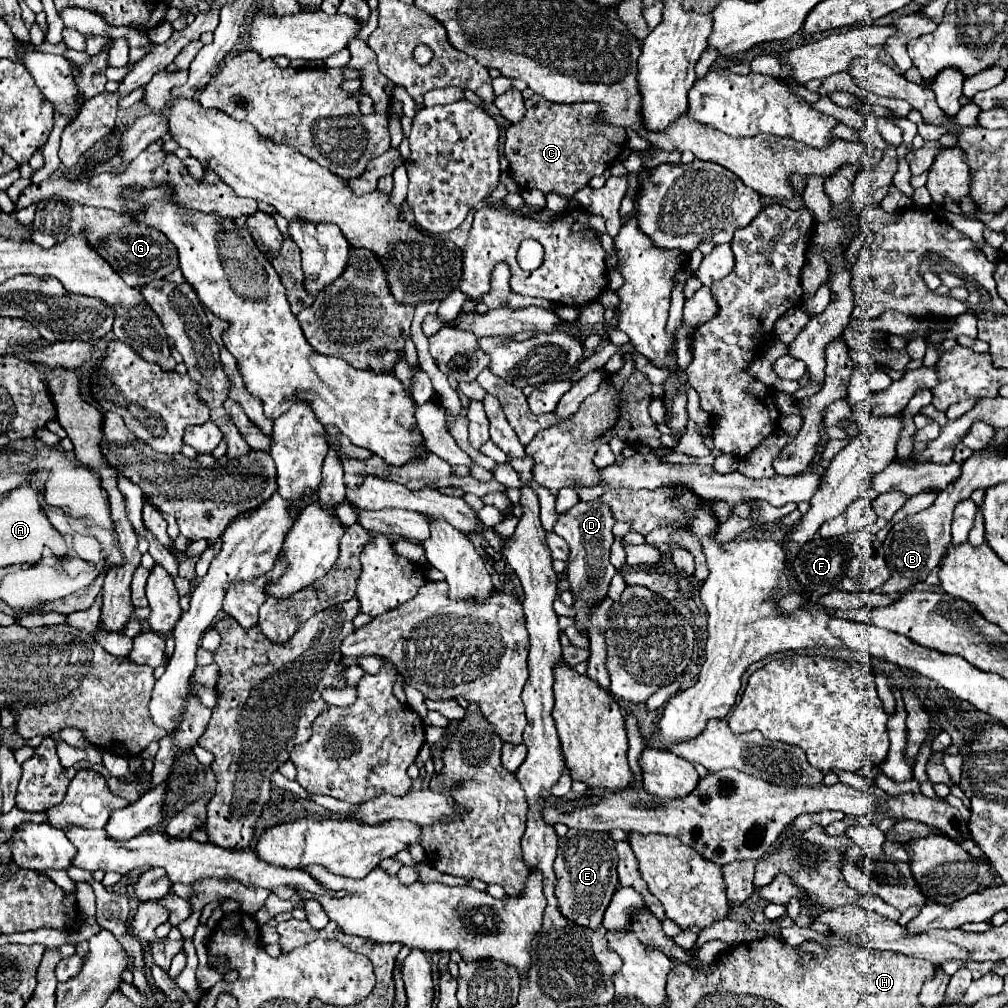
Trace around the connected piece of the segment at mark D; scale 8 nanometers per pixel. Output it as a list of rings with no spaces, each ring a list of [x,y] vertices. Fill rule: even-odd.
[[[600,498],[592,500],[592,502],[578,502],[576,506],[572,506],[570,510],[566,510],[564,514],[558,516],[558,522],[554,524],[554,532],[558,536],[562,536],[568,544],[570,544],[570,560],[568,560],[568,580],[572,586],[572,592],[576,596],[576,622],[584,628],[588,628],[588,610],[602,598],[606,598],[608,594],[608,586],[612,576],[616,574],[616,568],[610,564],[610,548],[614,544],[614,534],[612,534],[612,526],[614,526],[614,518],[612,518],[612,510],[608,510],[608,506],[604,506],[604,502],[600,502]]]

